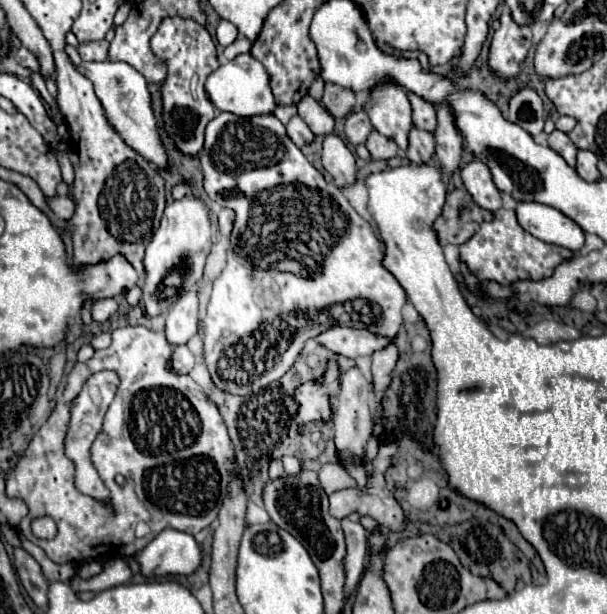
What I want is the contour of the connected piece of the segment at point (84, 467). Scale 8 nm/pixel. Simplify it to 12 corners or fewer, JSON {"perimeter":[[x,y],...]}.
{"perimeter":[[103,370],[85,382],[71,412],[67,456],[79,490],[111,508],[93,470],[91,446],[115,398],[119,376]]}

